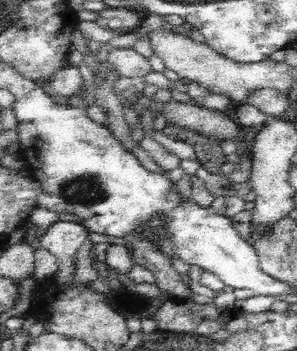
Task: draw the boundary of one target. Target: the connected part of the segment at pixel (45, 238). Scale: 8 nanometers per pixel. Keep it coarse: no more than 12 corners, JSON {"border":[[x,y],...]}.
{"border":[[56,221],[40,238],[58,261],[52,281],[70,282],[88,229]]}

